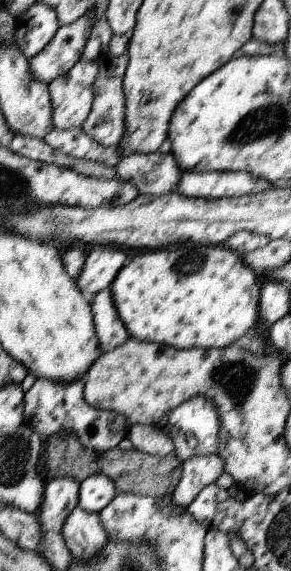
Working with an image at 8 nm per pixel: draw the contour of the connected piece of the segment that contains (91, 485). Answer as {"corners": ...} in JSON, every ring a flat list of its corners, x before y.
{"corners":[[97,473,80,483,78,506,89,513,104,510,117,494,114,482,108,476]]}

